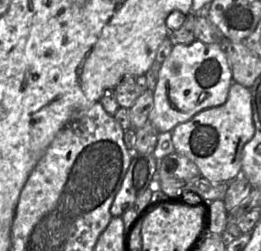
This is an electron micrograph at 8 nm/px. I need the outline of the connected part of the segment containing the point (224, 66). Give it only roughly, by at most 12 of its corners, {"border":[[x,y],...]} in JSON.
{"border":[[175,44],[149,122],[171,132],[223,105],[233,83],[219,44]]}

